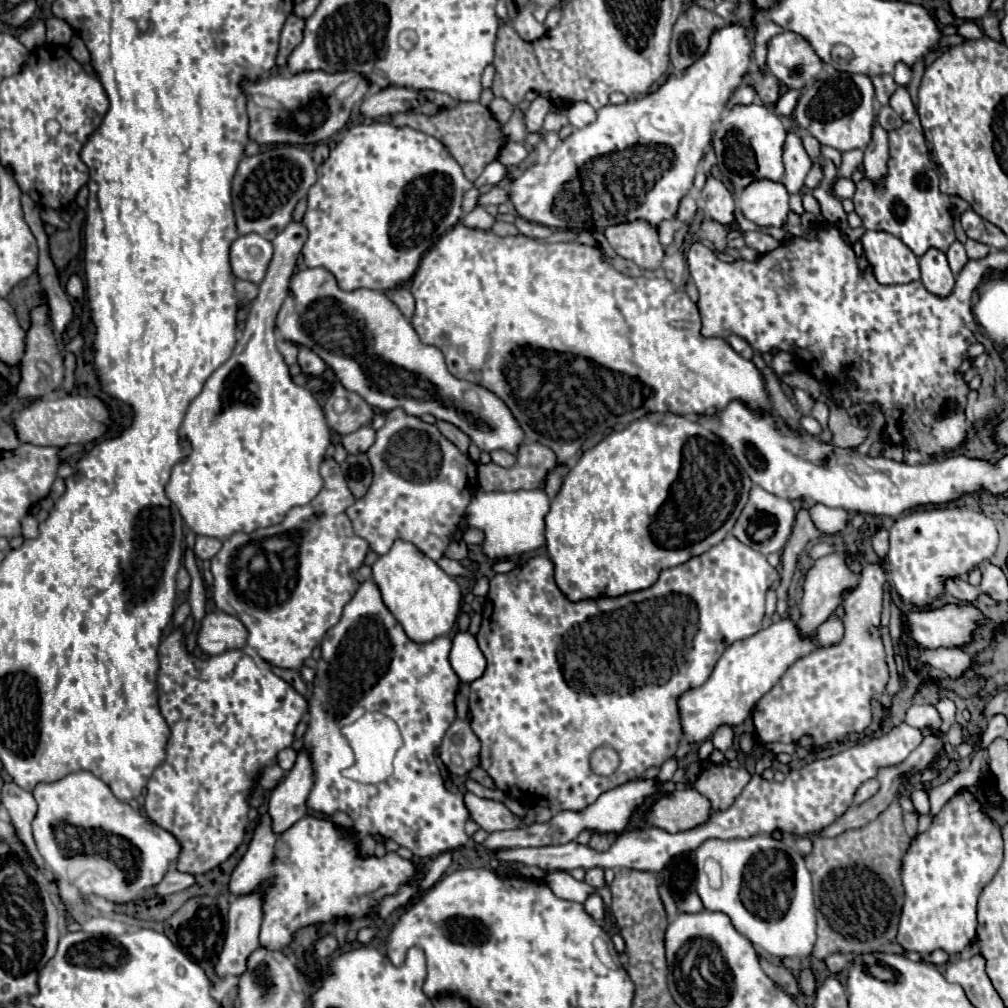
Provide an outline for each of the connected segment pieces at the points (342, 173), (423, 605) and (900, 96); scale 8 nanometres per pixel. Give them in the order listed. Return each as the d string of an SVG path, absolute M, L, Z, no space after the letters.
M370 123L370 125L354 125L346 131L346 135L340 139L340 143L330 151L328 159L318 165L318 181L308 189L308 209L304 213L304 227L308 229L308 239L304 243L302 249L302 257L306 267L324 267L328 269L340 289L344 291L352 291L352 289L376 289L376 291L388 291L388 289L396 289L396 285L404 285L414 271L418 269L418 263L422 259L422 255L448 231L452 229L460 219L462 219L462 197L464 193L472 189L472 183L464 177L462 167L458 165L458 161L448 153L448 149L434 137L410 129L410 127L394 127L390 123Z
M396 541L392 549L372 565L372 571L372 579L380 587L384 605L398 619L412 641L428 643L452 631L462 599L460 587L436 565L436 561L428 559L412 543Z
M898 87L896 93L890 99L890 107L904 119L904 121L914 121L916 119L916 109L914 103L904 87Z

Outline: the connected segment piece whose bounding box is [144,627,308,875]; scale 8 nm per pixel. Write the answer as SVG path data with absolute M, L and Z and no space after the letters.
M182 627L162 639L158 647L160 671L158 693L160 713L170 727L166 761L152 773L146 787L146 815L152 823L172 833L180 845L180 857L174 867L182 873L200 875L224 863L242 843L248 825L248 795L264 767L276 761L276 755L294 741L296 725L308 713L306 699L284 679L272 673L270 665L258 663L246 651L226 651L206 659L194 657L184 647Z

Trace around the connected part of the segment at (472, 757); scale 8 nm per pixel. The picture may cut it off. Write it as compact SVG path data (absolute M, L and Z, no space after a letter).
M456 719L440 745L440 759L454 775L468 775L478 765L480 741L470 729L468 721Z

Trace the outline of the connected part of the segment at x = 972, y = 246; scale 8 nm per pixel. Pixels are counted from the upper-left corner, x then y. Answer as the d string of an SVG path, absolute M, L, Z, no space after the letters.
M972 239L966 241L966 253L968 253L970 259L982 259L982 257L988 255L988 251L990 249L984 243L978 243L978 241L972 241Z

